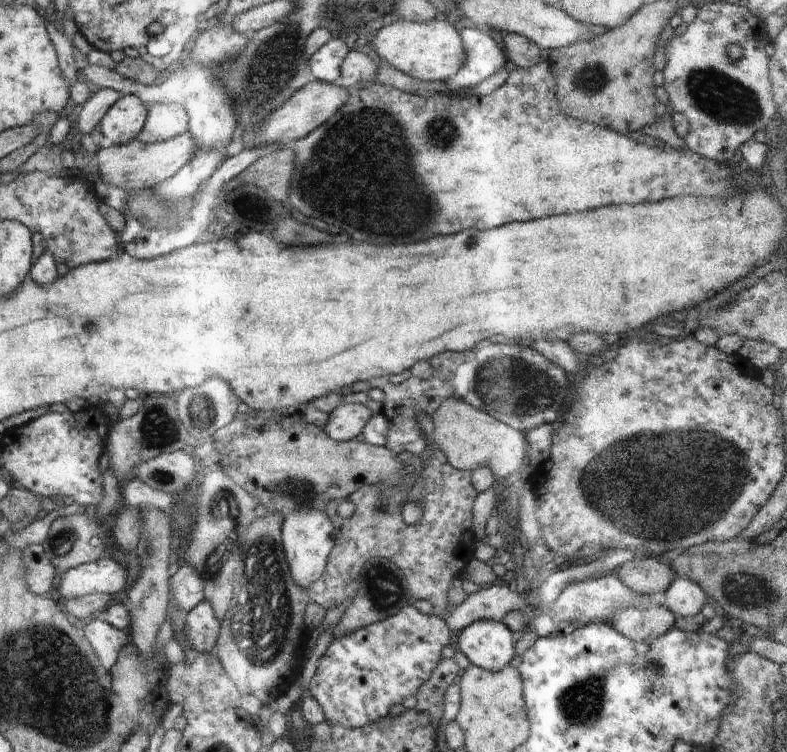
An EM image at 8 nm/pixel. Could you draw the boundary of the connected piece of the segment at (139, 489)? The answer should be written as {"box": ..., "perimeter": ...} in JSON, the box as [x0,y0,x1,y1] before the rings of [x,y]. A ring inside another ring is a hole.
{"box":[122,477,174,510],"perimeter":[[[131,477],[122,485],[123,505],[126,506],[147,506],[147,508],[156,508],[156,510],[170,509],[174,504],[172,494],[162,494],[160,490],[150,488],[143,480]]]}

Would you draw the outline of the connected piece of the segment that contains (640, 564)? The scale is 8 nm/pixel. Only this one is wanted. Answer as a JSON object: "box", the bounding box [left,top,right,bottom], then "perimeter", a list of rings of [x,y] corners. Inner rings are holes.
{"box":[615,555,676,598],"perimeter":[[[641,555],[618,566],[615,573],[634,592],[656,598],[660,598],[670,588],[676,577],[665,560]]]}

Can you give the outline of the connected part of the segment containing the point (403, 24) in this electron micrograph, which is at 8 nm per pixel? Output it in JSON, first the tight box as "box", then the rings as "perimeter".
{"box":[371,17,466,82],"perimeter":[[[438,17],[423,23],[399,19],[388,26],[375,27],[376,34],[371,46],[384,62],[412,78],[429,82],[447,82],[466,62],[466,50],[458,29],[454,18],[440,20]]]}

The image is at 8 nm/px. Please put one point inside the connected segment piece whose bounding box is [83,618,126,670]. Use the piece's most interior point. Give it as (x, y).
(108, 640)

